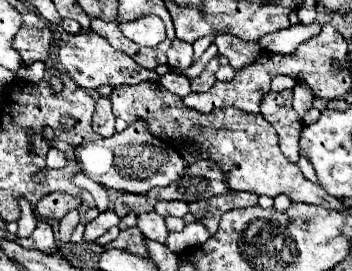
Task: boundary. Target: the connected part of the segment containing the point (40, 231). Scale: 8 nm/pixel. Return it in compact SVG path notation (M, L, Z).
M44 218L38 220L38 228L32 232L30 238L16 238L16 242L24 248L36 248L42 252L58 252L54 242L54 232L50 230L50 224Z

